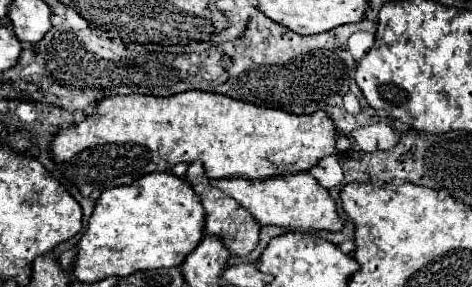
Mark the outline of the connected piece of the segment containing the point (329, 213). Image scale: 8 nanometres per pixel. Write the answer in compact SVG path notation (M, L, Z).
M286 173L268 179L244 179L244 177L228 177L210 181L212 187L220 189L228 197L236 199L240 207L244 207L260 225L278 225L290 227L298 231L340 231L342 221L336 211L334 199L328 195L324 187L308 173Z

